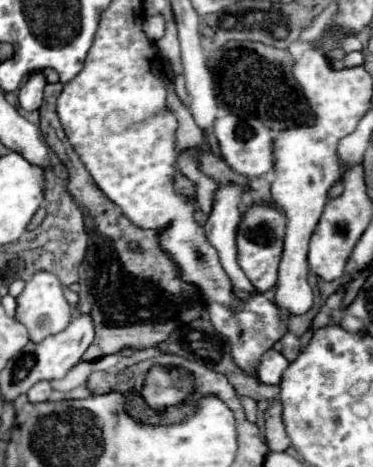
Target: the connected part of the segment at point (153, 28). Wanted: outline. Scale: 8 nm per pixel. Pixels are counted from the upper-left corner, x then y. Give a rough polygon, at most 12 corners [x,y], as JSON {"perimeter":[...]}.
{"perimeter":[[151,16],[143,24],[149,40],[157,42],[165,32],[165,20]]}

